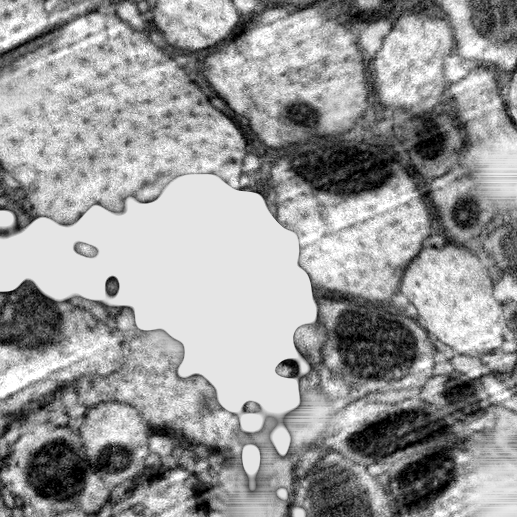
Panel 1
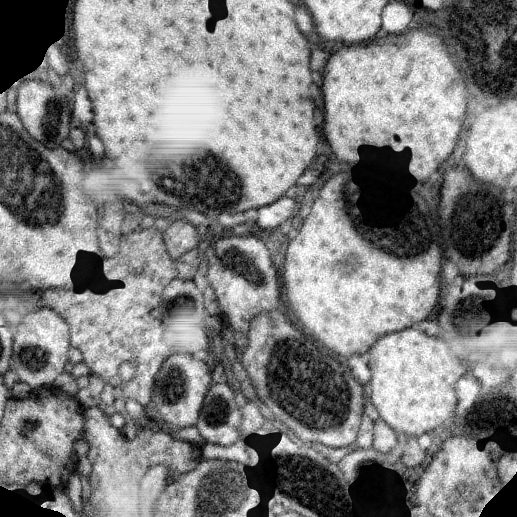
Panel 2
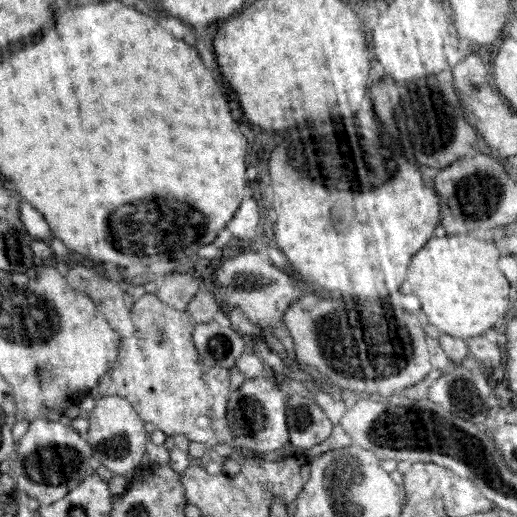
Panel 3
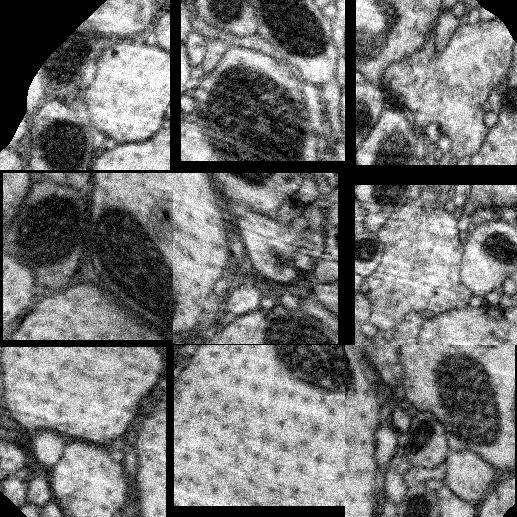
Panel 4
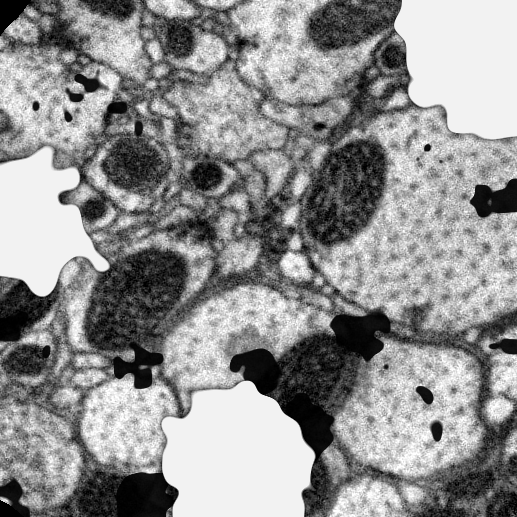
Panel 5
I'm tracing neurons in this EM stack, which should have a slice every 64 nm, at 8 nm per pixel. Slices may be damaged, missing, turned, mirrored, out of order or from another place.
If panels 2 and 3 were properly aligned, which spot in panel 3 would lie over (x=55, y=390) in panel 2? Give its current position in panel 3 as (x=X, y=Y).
(x=149, y=469)

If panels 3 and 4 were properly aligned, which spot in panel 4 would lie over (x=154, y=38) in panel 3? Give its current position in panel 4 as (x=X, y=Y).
(x=156, y=482)

